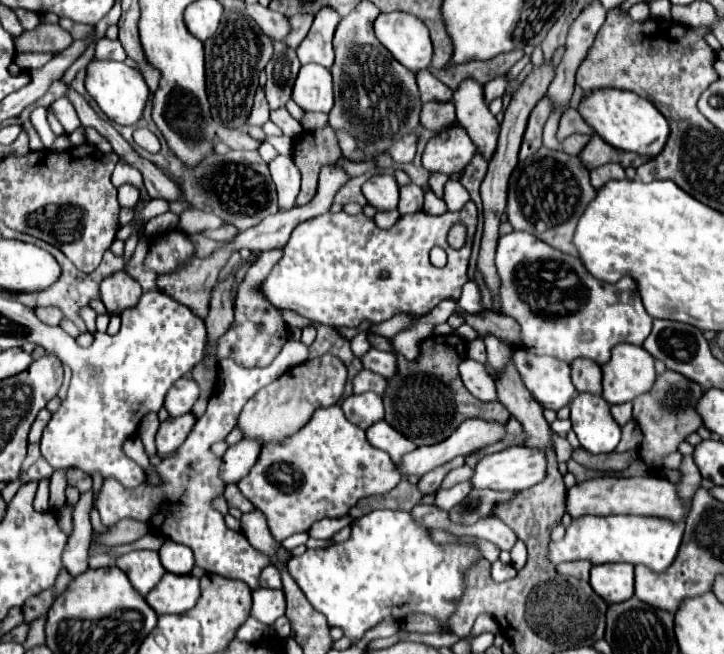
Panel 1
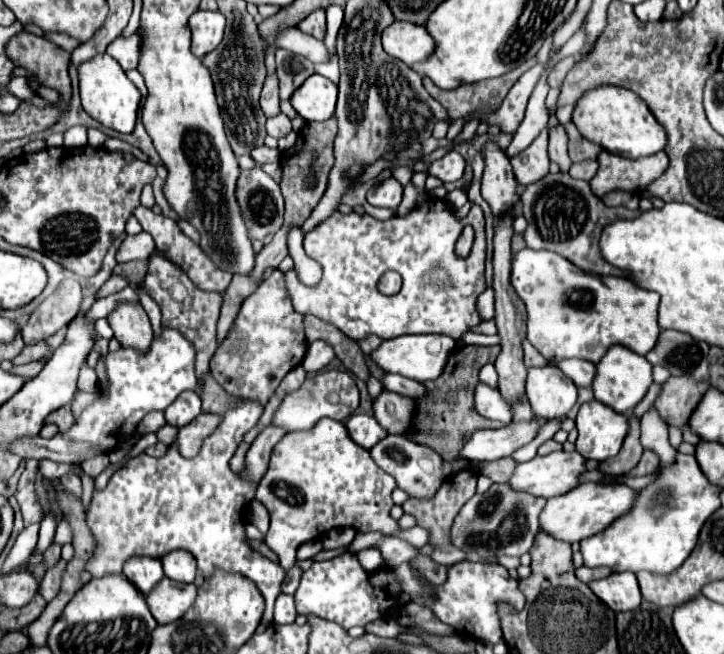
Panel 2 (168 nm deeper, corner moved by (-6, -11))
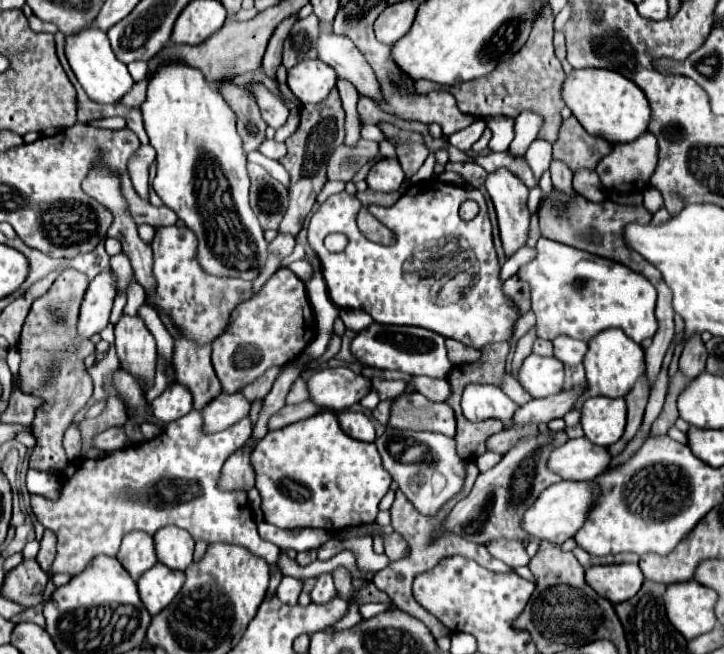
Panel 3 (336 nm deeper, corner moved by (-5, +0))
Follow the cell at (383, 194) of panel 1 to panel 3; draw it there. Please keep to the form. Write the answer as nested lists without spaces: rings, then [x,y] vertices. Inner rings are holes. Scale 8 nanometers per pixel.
[[[380,158],[366,176],[368,188],[376,192],[392,192],[398,190],[404,182],[404,172],[396,158]]]

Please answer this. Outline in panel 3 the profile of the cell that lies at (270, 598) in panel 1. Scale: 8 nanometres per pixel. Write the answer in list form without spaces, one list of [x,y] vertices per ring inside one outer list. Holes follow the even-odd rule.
[[[284,576],[278,590],[276,590],[278,598],[286,604],[298,604],[300,592],[302,592],[302,580],[296,580],[292,576]]]

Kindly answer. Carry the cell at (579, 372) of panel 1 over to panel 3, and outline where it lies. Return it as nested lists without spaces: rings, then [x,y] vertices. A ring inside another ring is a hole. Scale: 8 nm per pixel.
[[[560,336],[554,342],[554,356],[564,362],[564,364],[570,364],[570,366],[578,366],[582,364],[582,358],[586,354],[586,342],[582,340],[572,340],[568,336]]]

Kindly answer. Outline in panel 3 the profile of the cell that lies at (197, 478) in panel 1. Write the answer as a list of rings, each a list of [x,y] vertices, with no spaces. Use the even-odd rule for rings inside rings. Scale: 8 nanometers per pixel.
[[[193,409],[180,420],[170,422],[154,440],[132,444],[104,458],[68,462],[60,474],[62,488],[56,500],[30,494],[30,506],[38,522],[58,536],[58,552],[50,576],[58,572],[76,576],[98,554],[116,556],[124,534],[132,530],[154,534],[168,524],[188,530],[194,540],[238,544],[262,556],[268,564],[276,562],[280,550],[258,536],[250,506],[246,506],[246,492],[218,490],[224,462],[252,434],[250,418],[222,432],[206,434],[200,432],[200,422],[194,420],[196,415],[200,412]]]

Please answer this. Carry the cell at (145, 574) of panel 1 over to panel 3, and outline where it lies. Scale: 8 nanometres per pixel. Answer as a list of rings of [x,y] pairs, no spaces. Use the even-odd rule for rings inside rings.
[[[130,532],[128,536],[124,536],[116,558],[134,580],[138,580],[148,568],[158,562],[152,536],[148,536],[146,532]]]

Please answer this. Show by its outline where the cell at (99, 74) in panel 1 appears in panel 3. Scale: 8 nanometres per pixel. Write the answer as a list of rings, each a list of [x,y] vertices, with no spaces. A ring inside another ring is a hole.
[[[82,28],[80,32],[66,36],[64,42],[64,50],[66,50],[66,58],[78,78],[78,82],[82,84],[82,88],[86,90],[86,94],[102,104],[116,104],[116,100],[120,100],[124,96],[124,92],[128,92],[134,86],[134,80],[126,68],[126,64],[122,64],[112,48],[110,48],[110,40],[106,36],[106,32],[100,32],[100,28]]]

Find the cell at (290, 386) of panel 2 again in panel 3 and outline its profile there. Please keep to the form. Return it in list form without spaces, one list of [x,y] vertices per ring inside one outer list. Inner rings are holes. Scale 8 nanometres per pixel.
[[[299,377],[291,386],[290,392],[286,397],[286,403],[297,404],[309,399],[307,384],[302,377]]]

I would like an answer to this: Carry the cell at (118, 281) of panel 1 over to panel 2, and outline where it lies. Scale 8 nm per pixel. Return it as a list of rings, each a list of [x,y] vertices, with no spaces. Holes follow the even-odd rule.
[[[117,303],[107,319],[115,339],[123,347],[135,347],[139,351],[149,349],[153,341],[153,329],[141,303]]]

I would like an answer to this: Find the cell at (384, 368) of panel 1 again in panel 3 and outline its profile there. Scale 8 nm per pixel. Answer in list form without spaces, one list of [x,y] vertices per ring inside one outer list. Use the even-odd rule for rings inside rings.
[[[414,376],[414,386],[420,394],[424,394],[432,402],[446,402],[452,390],[448,388],[448,380],[428,378],[428,376]]]

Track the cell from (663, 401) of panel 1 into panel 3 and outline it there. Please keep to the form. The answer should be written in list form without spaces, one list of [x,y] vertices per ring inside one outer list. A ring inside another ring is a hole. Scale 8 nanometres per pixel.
[[[692,334],[692,338],[686,340],[682,356],[680,356],[680,370],[688,380],[694,380],[700,372],[704,372],[706,364],[706,348],[700,338],[700,334]]]

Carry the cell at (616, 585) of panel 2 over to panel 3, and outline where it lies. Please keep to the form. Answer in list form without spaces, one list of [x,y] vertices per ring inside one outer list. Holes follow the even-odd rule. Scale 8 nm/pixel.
[[[638,564],[590,566],[586,568],[586,582],[596,590],[596,594],[608,598],[612,604],[618,604],[640,590],[644,576]]]

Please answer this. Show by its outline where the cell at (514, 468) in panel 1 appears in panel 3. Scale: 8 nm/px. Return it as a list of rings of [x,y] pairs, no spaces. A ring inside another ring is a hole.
[[[576,438],[552,450],[548,468],[560,474],[564,480],[588,482],[602,474],[608,468],[610,460],[612,456],[608,454],[608,448],[600,448],[588,438]]]

